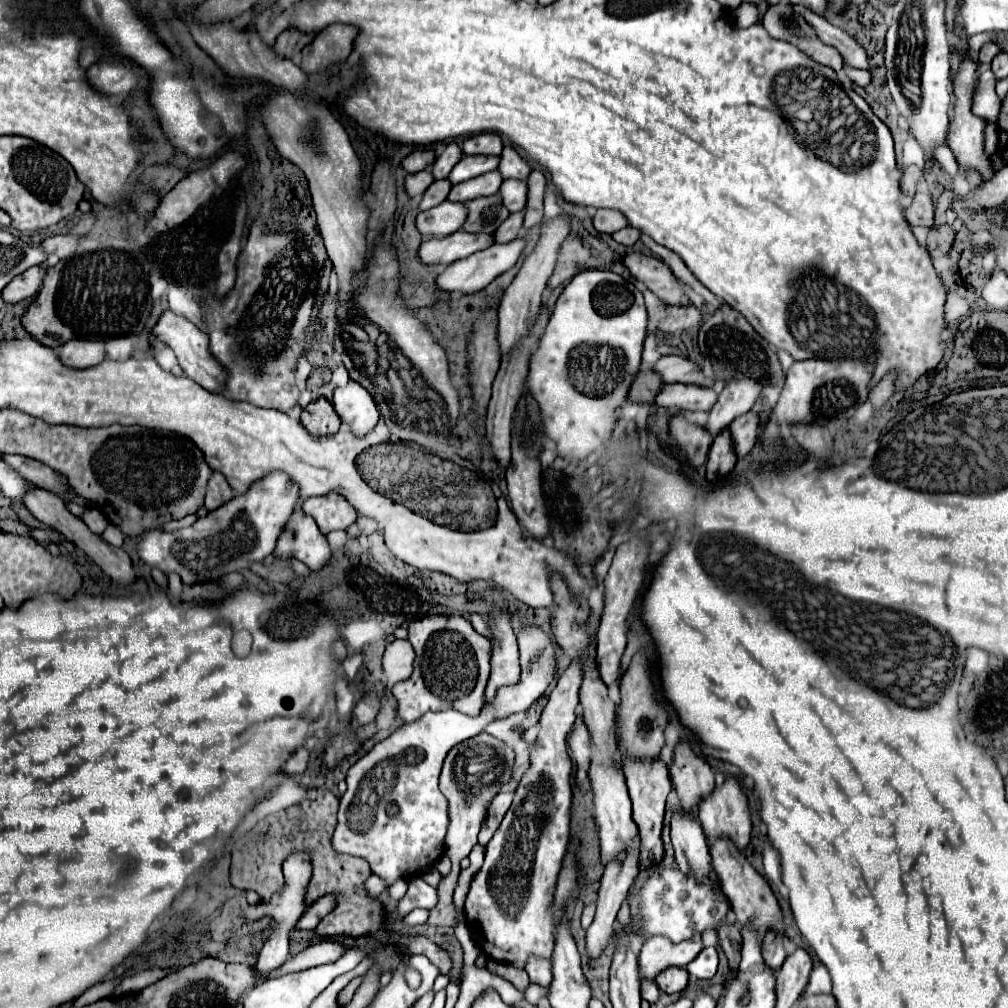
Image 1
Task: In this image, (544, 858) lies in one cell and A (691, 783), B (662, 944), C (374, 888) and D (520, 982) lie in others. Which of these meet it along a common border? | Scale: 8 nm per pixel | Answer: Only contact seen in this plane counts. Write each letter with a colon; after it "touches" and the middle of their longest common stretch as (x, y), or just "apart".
A: apart
B: apart
C: apart
D: touches (506, 962)

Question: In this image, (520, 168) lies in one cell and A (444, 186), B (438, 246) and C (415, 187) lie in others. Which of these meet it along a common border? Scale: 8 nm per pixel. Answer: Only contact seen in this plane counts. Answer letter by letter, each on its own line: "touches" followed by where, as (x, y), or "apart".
A: apart
B: apart
C: apart

